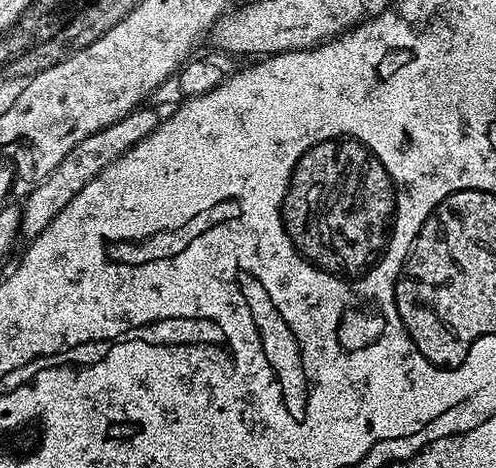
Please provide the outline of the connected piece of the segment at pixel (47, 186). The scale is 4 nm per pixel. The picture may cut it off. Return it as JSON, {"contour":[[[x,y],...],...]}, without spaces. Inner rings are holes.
{"contour":[[[147,109],[130,110],[121,120],[93,132],[93,136],[85,136],[85,140],[81,140],[81,144],[77,144],[77,148],[73,148],[69,152],[69,156],[65,156],[65,160],[61,160],[61,164],[57,164],[57,168],[53,168],[53,172],[44,182],[37,184],[37,188],[33,188],[33,192],[26,194],[22,199],[19,215],[19,233],[24,239],[30,240],[41,236],[41,232],[45,232],[45,228],[49,228],[49,224],[57,216],[57,212],[61,212],[65,208],[65,204],[69,204],[69,200],[73,200],[73,196],[77,196],[77,192],[81,192],[81,188],[85,188],[85,184],[89,184],[89,180],[93,180],[98,174],[105,172],[105,168],[109,168],[109,164],[116,162],[122,154],[129,152],[145,136],[158,128],[161,114]]]}

